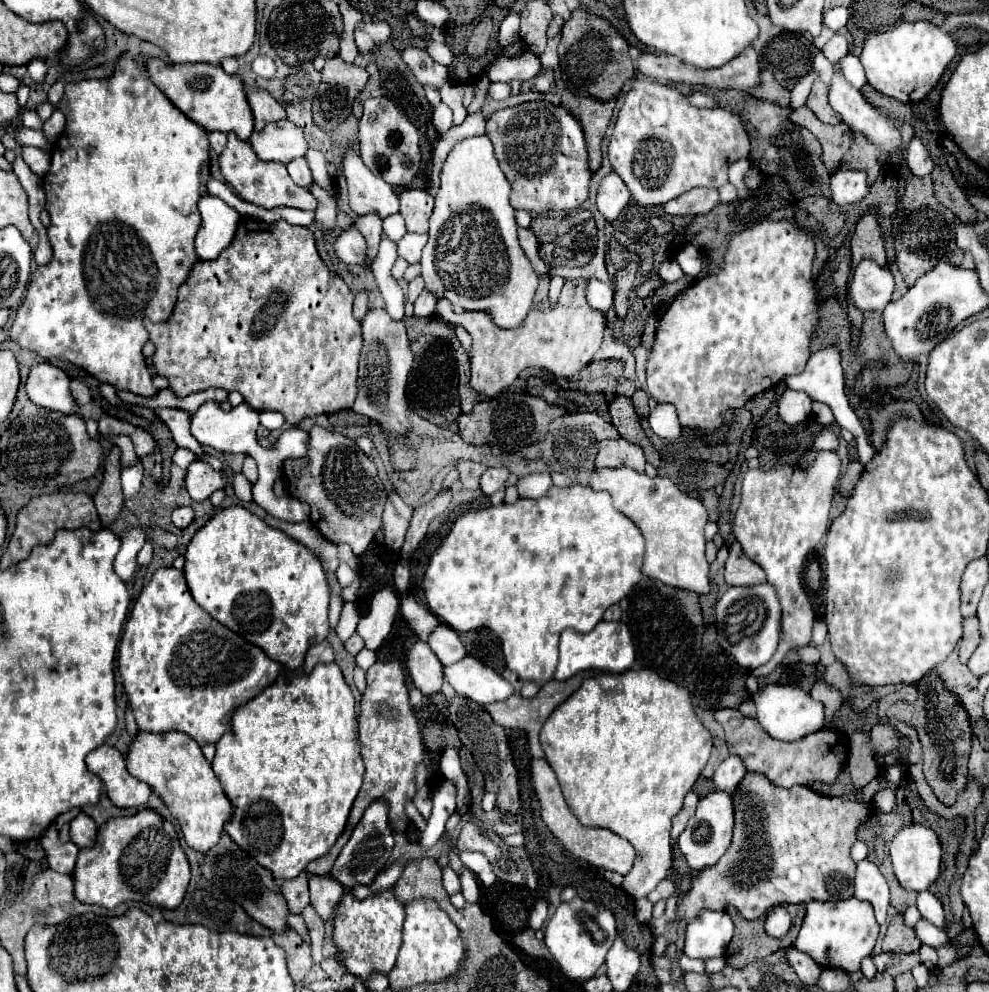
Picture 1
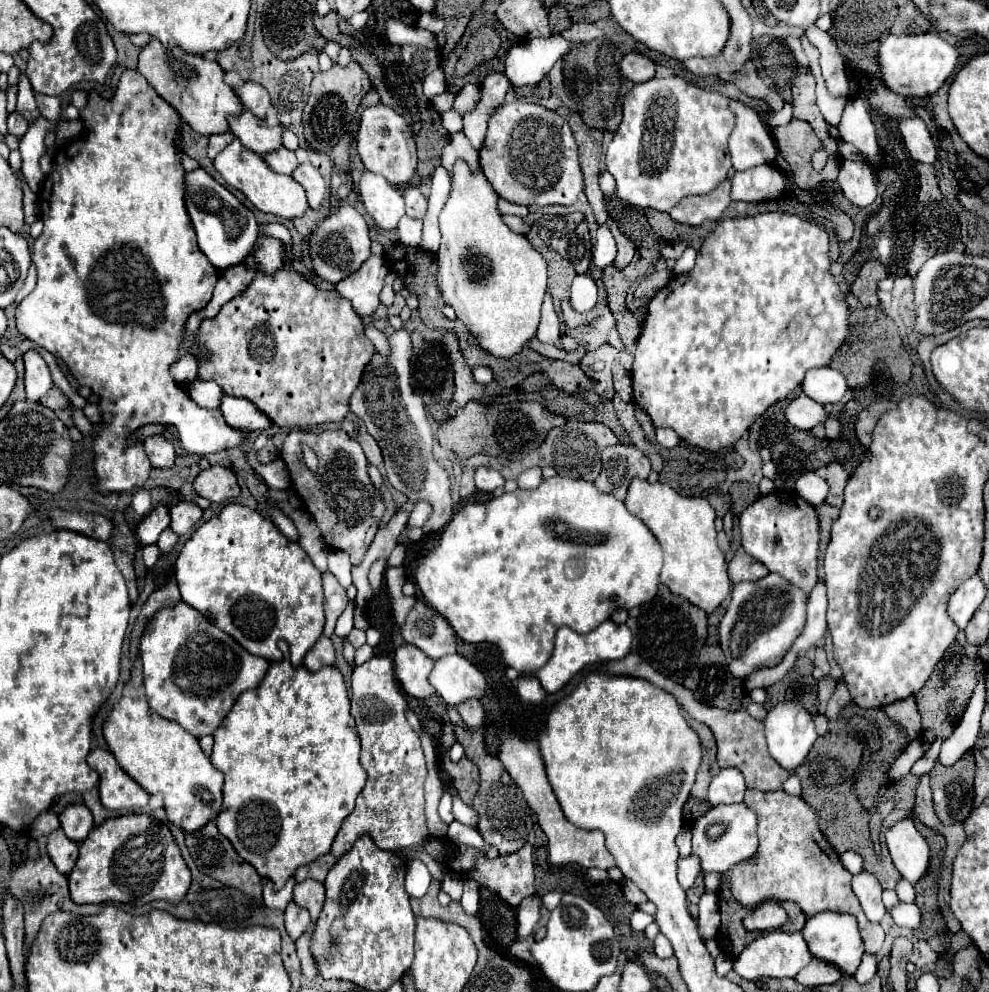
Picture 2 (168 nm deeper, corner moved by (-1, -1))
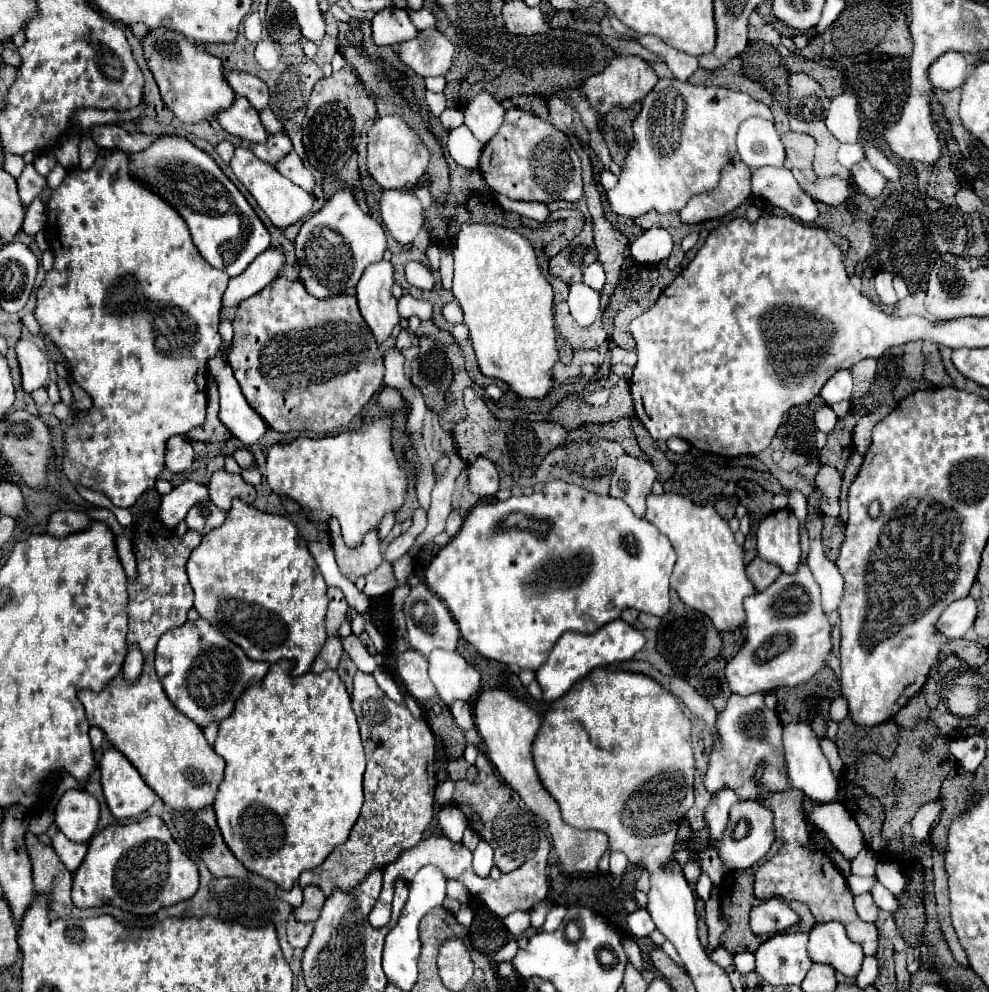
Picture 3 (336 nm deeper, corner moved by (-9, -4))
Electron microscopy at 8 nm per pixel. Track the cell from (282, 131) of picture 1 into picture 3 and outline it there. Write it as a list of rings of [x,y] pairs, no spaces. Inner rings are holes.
[[[235,96],[231,108],[215,114],[221,128],[233,136],[239,136],[243,142],[265,142],[267,130],[259,122],[257,110],[243,96]]]

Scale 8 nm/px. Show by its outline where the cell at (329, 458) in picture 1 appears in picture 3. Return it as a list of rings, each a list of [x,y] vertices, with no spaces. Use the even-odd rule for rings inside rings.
[[[331,526],[331,548],[335,552],[337,566],[345,578],[355,582],[361,576],[367,576],[381,564],[381,546],[377,532],[367,534],[363,546],[351,550],[343,546],[343,538],[339,534],[339,526]]]

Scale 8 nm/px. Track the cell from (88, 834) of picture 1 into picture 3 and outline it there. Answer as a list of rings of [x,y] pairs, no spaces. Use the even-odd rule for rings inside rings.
[[[67,790],[55,808],[55,826],[73,842],[89,842],[99,822],[99,802],[87,790]]]

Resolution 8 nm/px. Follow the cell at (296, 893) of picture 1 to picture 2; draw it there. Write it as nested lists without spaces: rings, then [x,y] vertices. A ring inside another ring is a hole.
[[[289,903],[287,909],[285,909],[285,927],[287,927],[287,933],[293,941],[299,939],[299,935],[309,927],[311,923],[311,917],[309,917],[309,911],[305,911],[303,907],[299,907],[297,903]]]

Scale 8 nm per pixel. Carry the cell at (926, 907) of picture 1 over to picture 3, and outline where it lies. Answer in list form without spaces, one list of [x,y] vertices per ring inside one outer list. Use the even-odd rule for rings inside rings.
[[[881,860],[877,864],[877,878],[893,894],[901,894],[905,890],[905,876],[895,860]]]

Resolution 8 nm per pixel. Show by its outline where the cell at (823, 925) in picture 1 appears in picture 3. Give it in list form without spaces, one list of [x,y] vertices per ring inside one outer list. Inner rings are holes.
[[[841,922],[815,924],[809,932],[807,954],[811,962],[829,964],[843,976],[857,976],[863,962],[863,950],[847,938]]]

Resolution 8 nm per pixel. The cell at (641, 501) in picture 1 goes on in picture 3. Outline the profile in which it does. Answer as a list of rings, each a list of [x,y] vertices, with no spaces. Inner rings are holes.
[[[651,494],[647,498],[647,520],[651,524],[655,524],[671,540],[671,544],[677,552],[677,562],[675,562],[675,568],[671,574],[671,588],[677,590],[679,598],[687,606],[709,616],[717,632],[733,632],[733,630],[741,628],[745,624],[743,600],[747,596],[753,596],[757,590],[755,590],[753,582],[747,578],[745,562],[743,562],[743,548],[737,546],[737,542],[733,540],[733,532],[731,532],[729,524],[715,512],[715,508],[711,504],[697,506],[691,500],[677,496],[677,494],[661,494],[661,496]]]

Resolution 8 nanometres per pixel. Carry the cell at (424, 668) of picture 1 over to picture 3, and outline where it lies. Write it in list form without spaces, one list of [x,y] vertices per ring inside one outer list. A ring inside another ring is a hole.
[[[407,650],[397,656],[397,676],[417,700],[429,700],[435,696],[435,686],[427,674],[427,658],[415,650]]]

